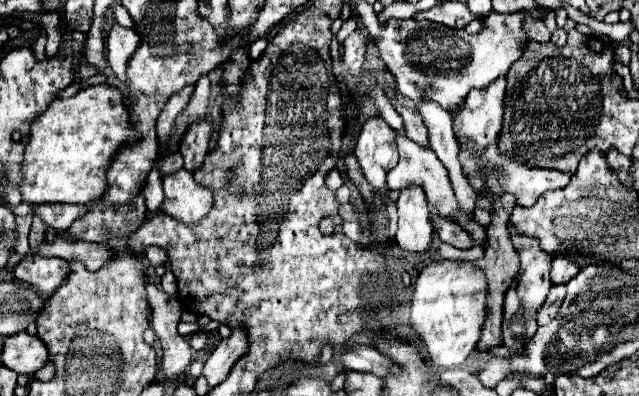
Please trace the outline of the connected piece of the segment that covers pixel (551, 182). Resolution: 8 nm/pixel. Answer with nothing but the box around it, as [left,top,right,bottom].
[459,142,571,206]

